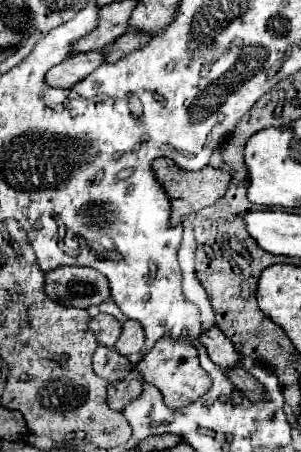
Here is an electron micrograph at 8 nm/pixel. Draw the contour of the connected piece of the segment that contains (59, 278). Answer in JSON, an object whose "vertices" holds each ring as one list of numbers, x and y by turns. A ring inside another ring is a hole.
{"vertices":[[59,266,45,274,45,294,63,306,91,308,109,298,109,282,93,268]]}

